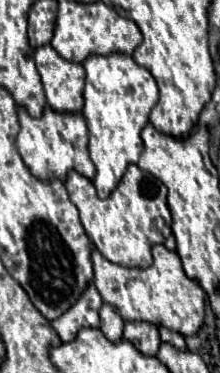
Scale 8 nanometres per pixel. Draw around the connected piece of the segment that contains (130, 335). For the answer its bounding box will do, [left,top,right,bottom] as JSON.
[123,321,161,355]

